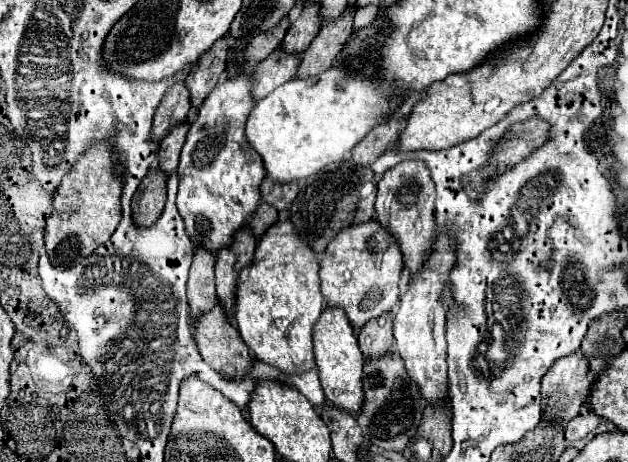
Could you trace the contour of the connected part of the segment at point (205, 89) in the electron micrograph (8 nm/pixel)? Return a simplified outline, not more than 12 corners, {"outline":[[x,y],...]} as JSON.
{"outline":[[219,39],[187,75],[191,105],[201,107],[225,69]]}

